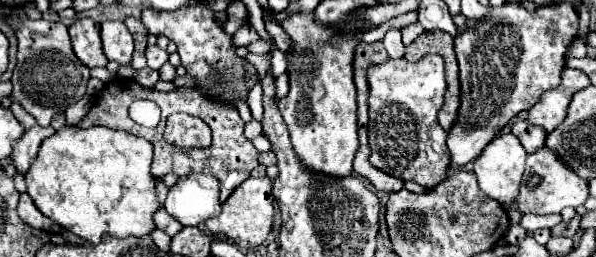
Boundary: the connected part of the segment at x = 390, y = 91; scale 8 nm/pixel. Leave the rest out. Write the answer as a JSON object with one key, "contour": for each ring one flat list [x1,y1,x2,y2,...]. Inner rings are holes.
{"contour":[[426,55,416,63,388,59,380,65,370,65,368,85,370,163,396,179,414,181,426,189,442,183,448,177,450,165,446,151,448,133,438,125,436,117,446,93,444,59,440,55]]}

